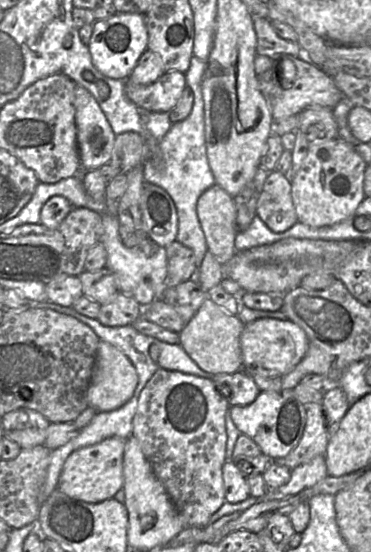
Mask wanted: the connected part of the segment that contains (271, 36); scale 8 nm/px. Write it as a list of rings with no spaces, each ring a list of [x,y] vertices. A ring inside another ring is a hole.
[[[255,17],[254,29],[257,37],[257,54],[268,56],[273,60],[279,60],[284,56],[303,55],[302,48],[297,42],[282,39],[276,34],[270,18]]]

